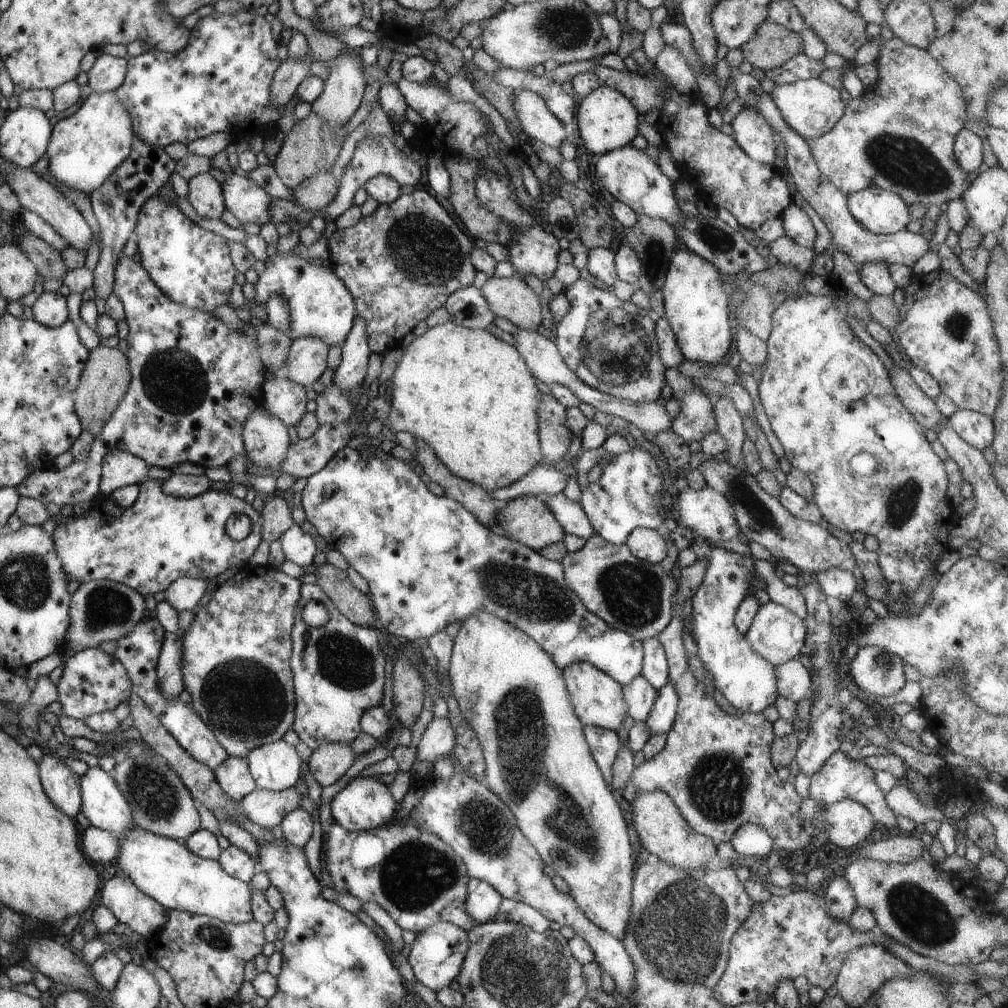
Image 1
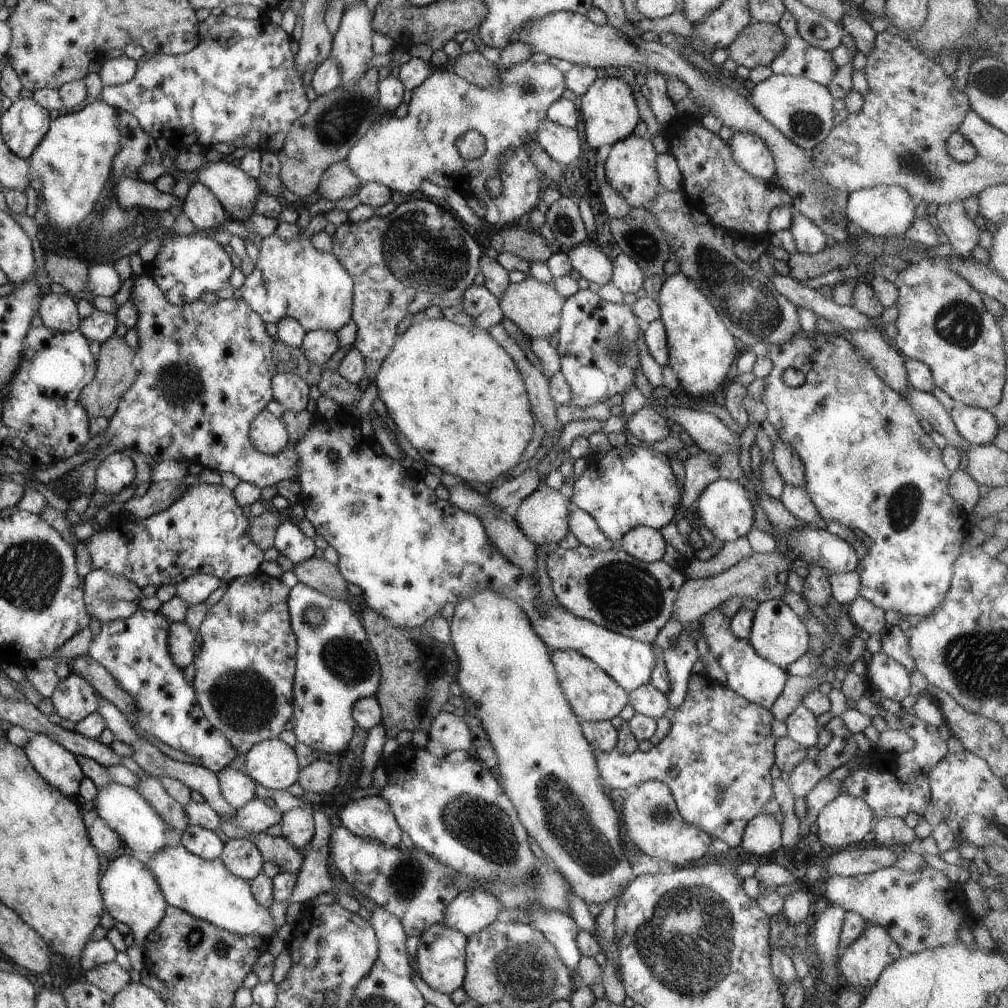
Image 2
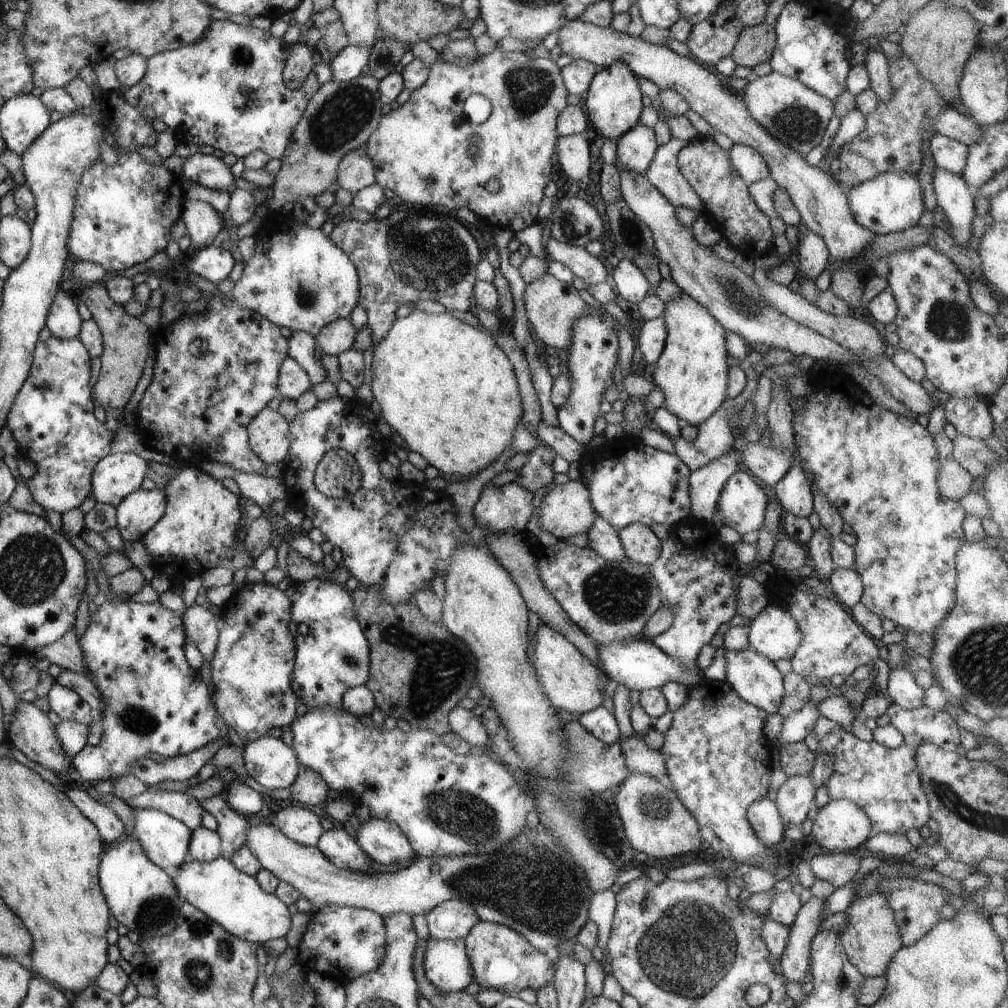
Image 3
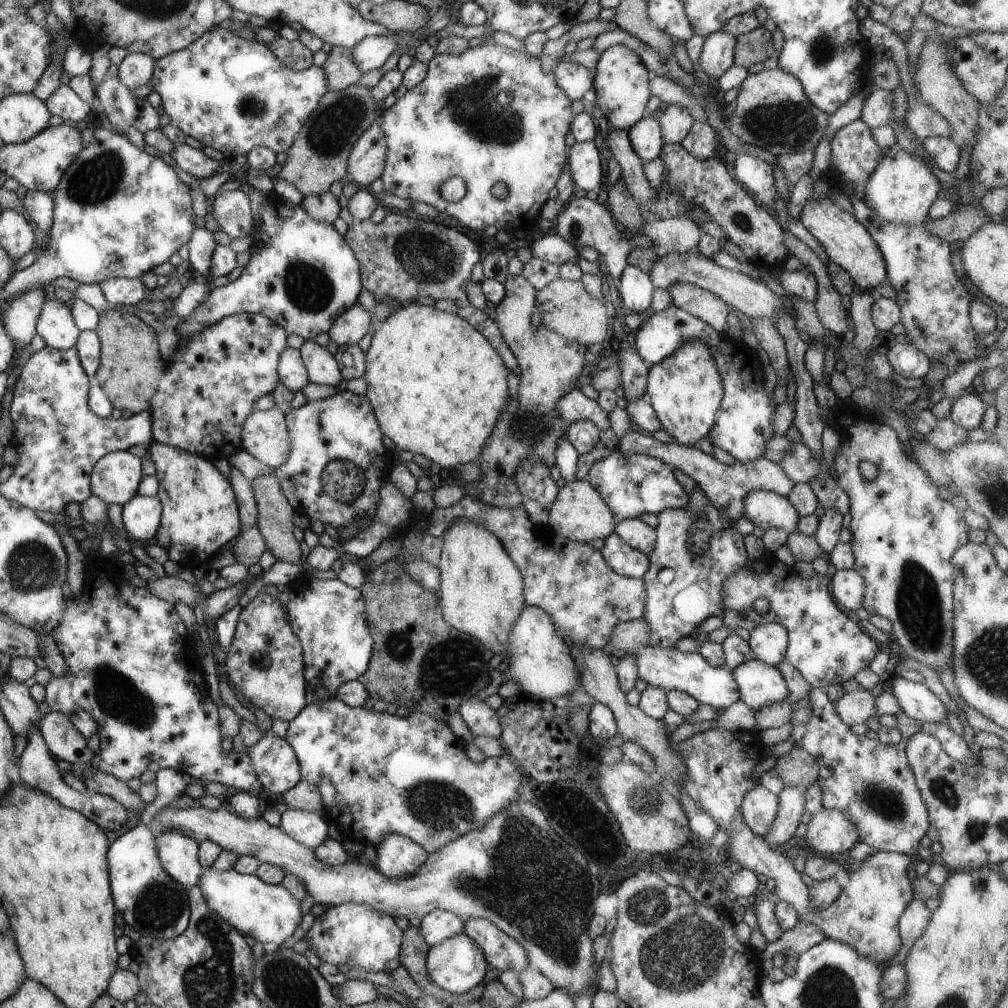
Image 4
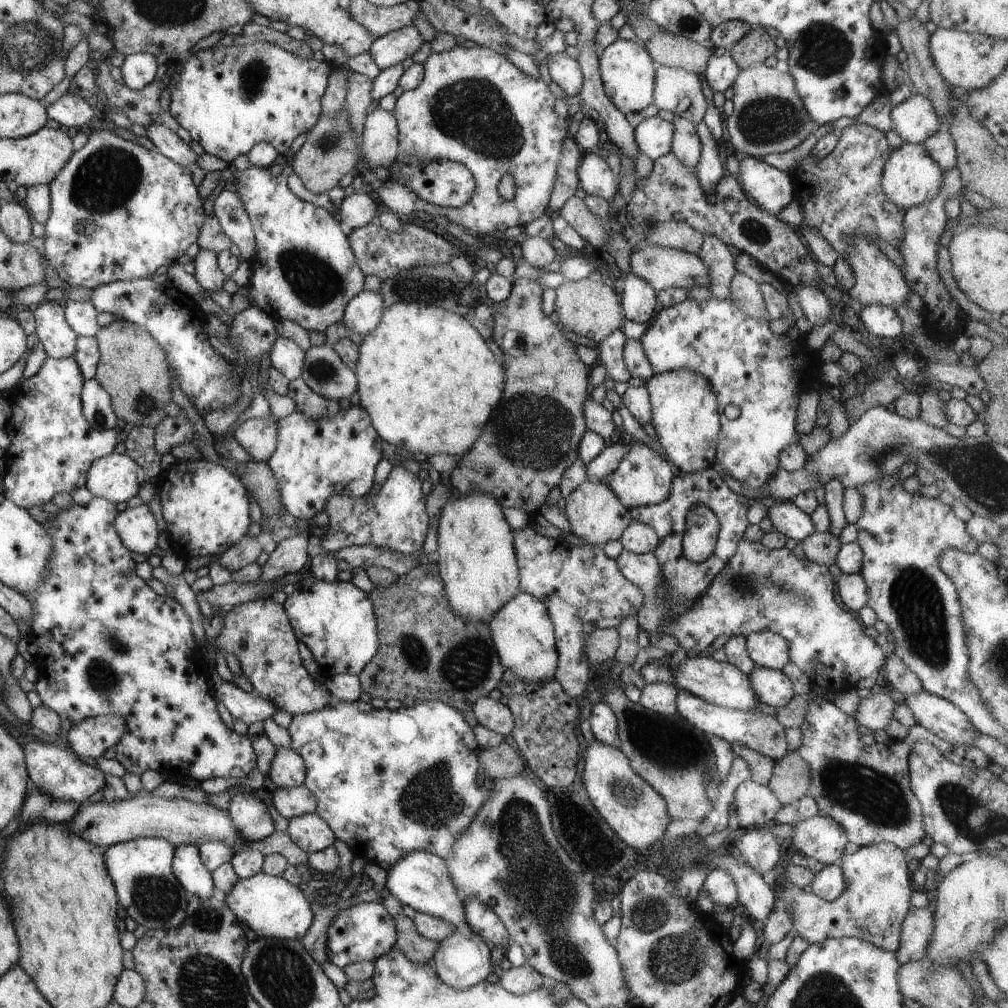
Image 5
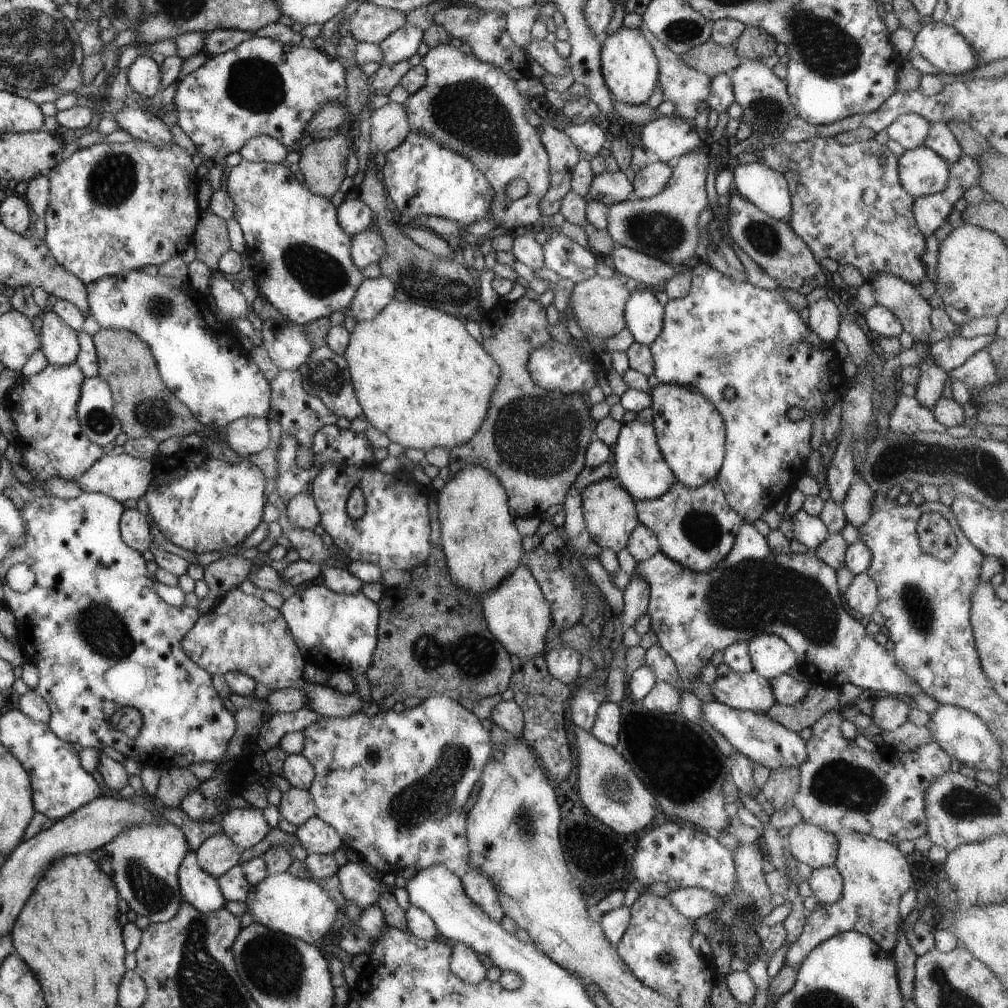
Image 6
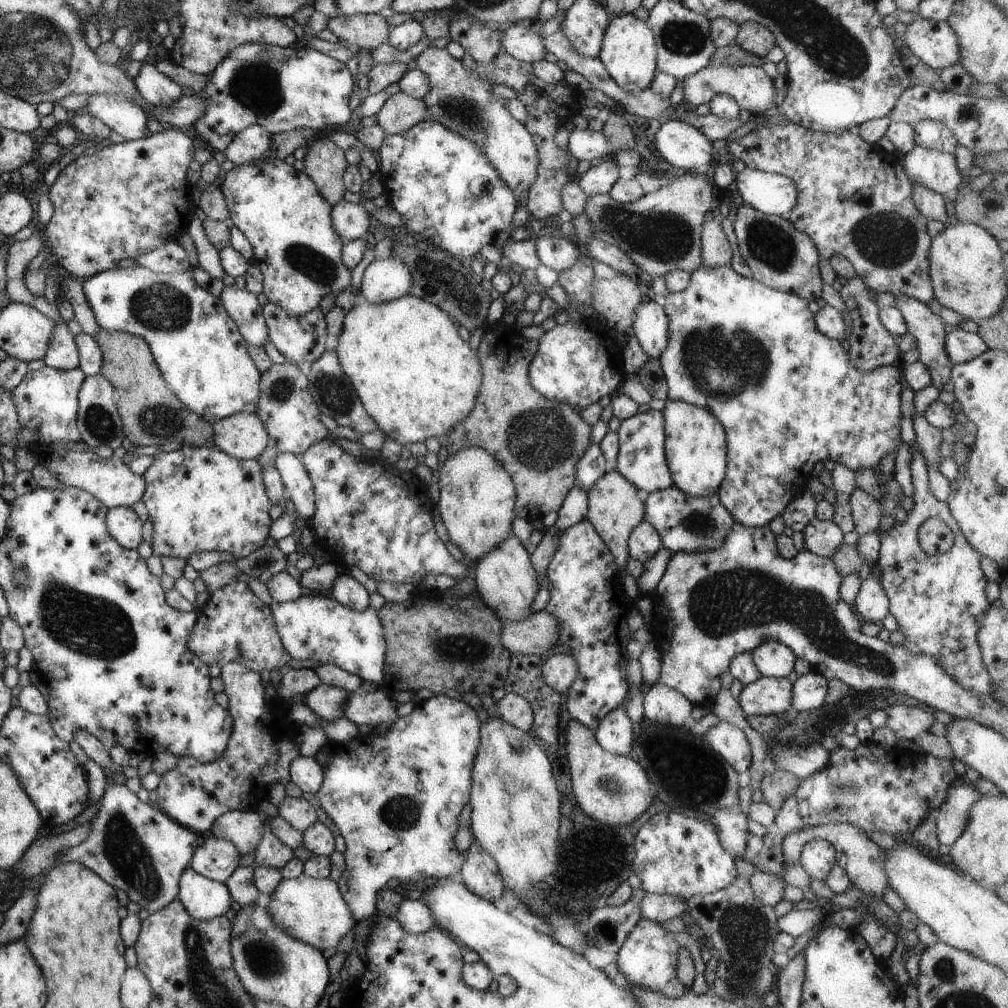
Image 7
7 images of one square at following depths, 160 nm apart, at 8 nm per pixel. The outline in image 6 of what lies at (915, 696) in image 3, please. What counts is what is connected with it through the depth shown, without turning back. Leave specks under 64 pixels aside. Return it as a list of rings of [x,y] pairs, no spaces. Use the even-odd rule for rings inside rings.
[[[940,704],[930,716],[931,719],[926,727],[933,734],[933,740],[938,742],[950,756],[970,768],[991,769],[1000,773],[1002,766],[1005,766],[1001,757],[1001,746],[978,716],[954,705]]]

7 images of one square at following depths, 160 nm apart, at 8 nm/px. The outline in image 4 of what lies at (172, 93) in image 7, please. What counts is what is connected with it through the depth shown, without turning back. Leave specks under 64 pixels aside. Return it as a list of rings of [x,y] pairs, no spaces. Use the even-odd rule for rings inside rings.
[[[128,53],[117,65],[120,82],[131,91],[142,84],[149,84],[155,60],[144,53]]]

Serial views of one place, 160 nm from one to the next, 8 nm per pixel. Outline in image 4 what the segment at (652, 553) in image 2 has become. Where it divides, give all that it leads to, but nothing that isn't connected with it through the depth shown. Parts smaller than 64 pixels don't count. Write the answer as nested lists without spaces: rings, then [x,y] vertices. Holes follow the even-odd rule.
[[[639,518],[616,522],[614,531],[628,546],[643,552],[647,557],[654,550],[657,539],[655,528]]]

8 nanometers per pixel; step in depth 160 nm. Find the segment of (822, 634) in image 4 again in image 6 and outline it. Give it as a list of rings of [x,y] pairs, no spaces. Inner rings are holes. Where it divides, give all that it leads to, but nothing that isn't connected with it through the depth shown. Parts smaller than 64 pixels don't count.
[[[750,522],[742,523],[734,546],[725,560],[710,572],[692,572],[658,551],[648,560],[636,565],[634,576],[641,577],[648,583],[647,613],[651,618],[651,630],[658,637],[657,644],[676,663],[682,686],[689,691],[692,691],[694,682],[700,680],[700,669],[711,660],[714,652],[724,650],[738,641],[748,642],[755,636],[766,633],[785,640],[796,654],[798,665],[812,666],[816,670],[816,683],[840,688],[850,682],[874,692],[890,692],[898,696],[912,694],[915,680],[895,663],[893,654],[889,654],[884,645],[878,644],[874,636],[866,633],[865,621],[848,609],[836,583],[836,571],[823,563],[812,550],[801,554],[775,553],[766,537]]]

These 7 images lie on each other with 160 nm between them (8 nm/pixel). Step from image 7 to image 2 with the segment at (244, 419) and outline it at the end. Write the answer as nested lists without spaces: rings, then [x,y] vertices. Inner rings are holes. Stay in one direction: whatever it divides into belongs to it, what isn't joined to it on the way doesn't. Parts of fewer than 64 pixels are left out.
[[[265,409],[252,422],[249,430],[252,443],[262,452],[277,456],[286,448],[289,434],[282,420]]]

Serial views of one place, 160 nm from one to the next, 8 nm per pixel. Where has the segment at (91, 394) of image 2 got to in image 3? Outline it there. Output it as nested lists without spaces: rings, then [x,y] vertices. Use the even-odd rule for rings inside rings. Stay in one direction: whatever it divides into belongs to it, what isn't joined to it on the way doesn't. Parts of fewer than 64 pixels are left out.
[[[99,282],[86,286],[79,297],[90,309],[91,318],[99,324],[104,337],[101,370],[94,385],[95,403],[110,412],[122,410],[126,408],[132,394],[135,394],[134,388],[144,370],[144,360],[148,358],[148,348],[152,343],[148,340],[148,327],[136,317],[128,315],[123,306],[115,302],[106,287]]]

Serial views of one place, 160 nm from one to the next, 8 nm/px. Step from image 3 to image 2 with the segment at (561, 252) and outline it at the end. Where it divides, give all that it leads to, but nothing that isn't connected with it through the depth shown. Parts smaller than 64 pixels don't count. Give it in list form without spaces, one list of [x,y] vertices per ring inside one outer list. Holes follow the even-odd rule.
[[[579,244],[567,251],[573,268],[589,280],[604,286],[611,282],[613,260],[600,247],[590,244]]]

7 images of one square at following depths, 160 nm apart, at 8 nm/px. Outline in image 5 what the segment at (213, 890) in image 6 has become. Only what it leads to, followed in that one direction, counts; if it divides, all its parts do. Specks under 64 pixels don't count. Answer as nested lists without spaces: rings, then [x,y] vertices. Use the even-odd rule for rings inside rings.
[[[178,845],[172,869],[189,896],[196,895],[201,899],[212,897],[212,888],[215,886],[213,875],[201,859],[197,845]]]

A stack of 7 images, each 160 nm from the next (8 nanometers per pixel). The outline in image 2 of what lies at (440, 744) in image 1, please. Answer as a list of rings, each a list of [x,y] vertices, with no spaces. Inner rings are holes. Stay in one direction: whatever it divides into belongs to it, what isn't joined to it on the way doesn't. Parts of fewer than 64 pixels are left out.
[[[441,710],[434,717],[427,734],[428,741],[442,744],[446,750],[464,750],[467,753],[471,750],[473,736],[467,722],[452,713]]]

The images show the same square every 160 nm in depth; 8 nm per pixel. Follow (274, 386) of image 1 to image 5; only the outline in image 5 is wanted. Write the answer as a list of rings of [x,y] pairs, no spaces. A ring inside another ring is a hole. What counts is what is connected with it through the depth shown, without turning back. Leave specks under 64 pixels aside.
[[[278,336],[269,357],[272,367],[279,370],[289,381],[301,376],[305,351],[294,341]]]

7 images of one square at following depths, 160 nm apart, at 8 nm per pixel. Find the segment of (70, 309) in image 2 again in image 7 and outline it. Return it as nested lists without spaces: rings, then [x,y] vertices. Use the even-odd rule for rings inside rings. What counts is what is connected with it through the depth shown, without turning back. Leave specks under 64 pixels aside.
[[[54,321],[53,335],[49,340],[49,350],[43,358],[46,365],[69,371],[80,366],[80,348],[75,336],[66,323]]]

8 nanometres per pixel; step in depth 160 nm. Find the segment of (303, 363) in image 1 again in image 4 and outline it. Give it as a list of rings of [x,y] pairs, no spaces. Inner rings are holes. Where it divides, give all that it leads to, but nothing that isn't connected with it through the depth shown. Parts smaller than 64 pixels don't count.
[[[356,303],[338,316],[330,327],[328,336],[338,346],[352,346],[358,345],[371,330],[371,313]]]

